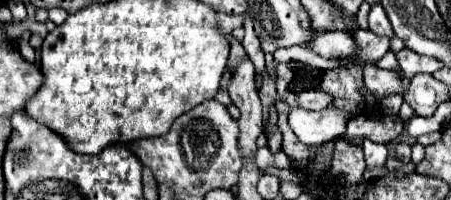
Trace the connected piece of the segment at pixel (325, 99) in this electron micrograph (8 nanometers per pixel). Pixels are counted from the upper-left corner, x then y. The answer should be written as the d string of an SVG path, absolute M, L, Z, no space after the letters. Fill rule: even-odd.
M309 89L309 91L299 93L299 107L303 109L319 111L319 109L329 107L331 103L333 103L333 97L323 89Z

